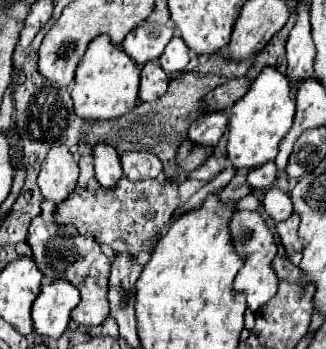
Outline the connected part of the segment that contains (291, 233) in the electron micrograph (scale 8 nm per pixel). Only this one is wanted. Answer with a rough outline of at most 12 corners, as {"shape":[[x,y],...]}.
{"shape":[[298,213],[276,223],[286,253],[302,251]]}

